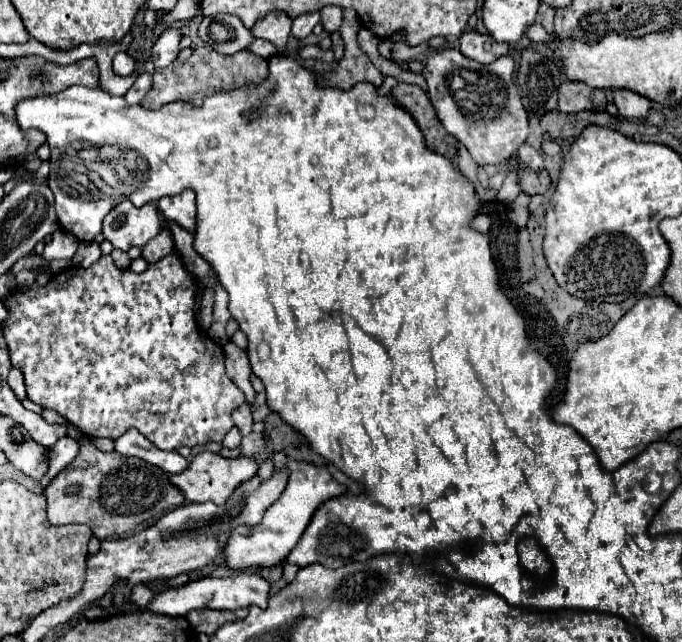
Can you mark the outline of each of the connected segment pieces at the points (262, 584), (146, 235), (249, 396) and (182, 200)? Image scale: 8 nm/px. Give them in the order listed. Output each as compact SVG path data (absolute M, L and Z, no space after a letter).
M236 573L232 577L224 579L196 579L190 581L188 585L180 589L166 589L156 595L156 599L150 603L150 611L154 613L164 613L170 617L184 617L190 609L200 609L200 607L210 607L210 609L240 609L240 607L262 607L266 609L268 605L268 593L270 593L270 583L260 575L260 573Z
M128 199L120 201L104 219L104 237L120 251L144 247L162 229L160 213L154 205L134 207Z
M228 341L226 347L224 347L224 353L226 353L226 371L228 371L228 377L236 381L236 385L244 391L246 401L252 403L256 393L254 393L252 383L250 383L252 367L250 367L250 359L248 359L246 349L240 349L232 341Z
M184 189L174 197L162 197L158 207L166 219L176 221L188 231L196 231L196 195L192 189Z

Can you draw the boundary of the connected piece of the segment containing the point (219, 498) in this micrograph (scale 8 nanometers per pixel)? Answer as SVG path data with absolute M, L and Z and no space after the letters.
M202 451L202 453L198 453L198 455L190 461L190 465L188 465L182 473L170 475L170 483L172 483L174 487L178 487L178 489L184 493L186 501L190 501L190 503L206 503L206 501L212 501L212 503L216 503L216 505L222 505L222 503L230 497L230 493L232 493L242 481L254 477L256 471L258 471L258 465L254 463L252 457L244 457L244 455L242 455L242 457L236 457L236 459L226 459L226 457L218 455L218 453Z

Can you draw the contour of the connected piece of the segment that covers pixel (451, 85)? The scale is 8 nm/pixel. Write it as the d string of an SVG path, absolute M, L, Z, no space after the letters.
M454 47L426 53L422 75L428 81L428 93L436 115L446 131L470 151L478 165L506 163L528 137L528 113L512 83L512 71L514 61L510 55L482 65L466 59Z

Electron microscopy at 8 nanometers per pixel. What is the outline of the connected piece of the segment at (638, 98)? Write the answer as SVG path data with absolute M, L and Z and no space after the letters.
M618 89L618 91L612 91L612 97L614 97L614 103L618 107L618 113L626 119L636 119L636 121L644 121L648 111L652 109L652 103L650 99L634 93L634 91L628 91L628 89Z

